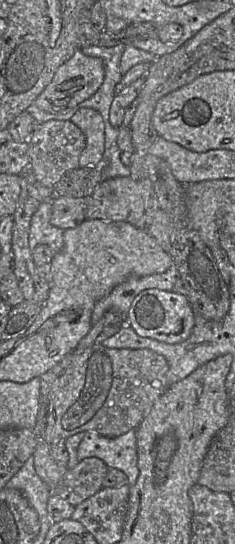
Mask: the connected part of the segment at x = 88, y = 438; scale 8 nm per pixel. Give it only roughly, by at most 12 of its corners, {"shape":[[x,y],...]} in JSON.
{"shape":[[136,430],[116,438],[85,432],[77,449],[121,470],[128,485],[139,476]]}

